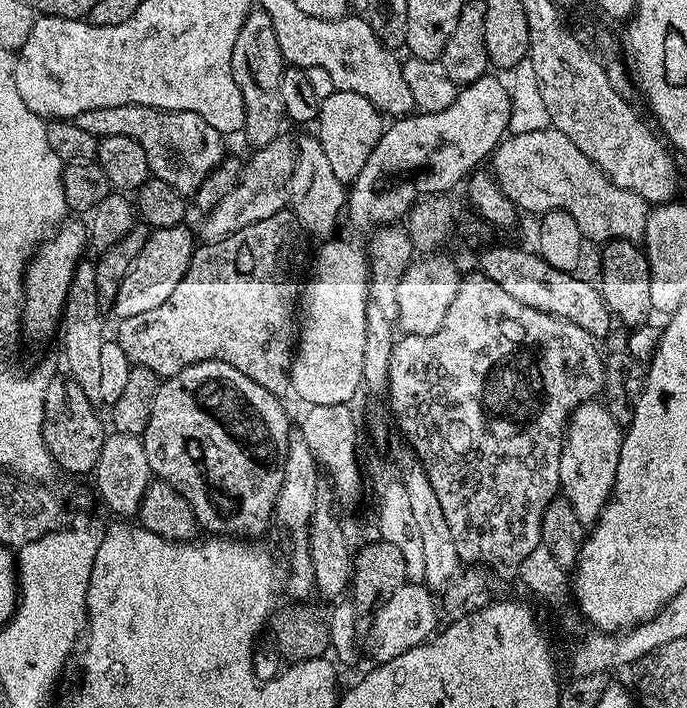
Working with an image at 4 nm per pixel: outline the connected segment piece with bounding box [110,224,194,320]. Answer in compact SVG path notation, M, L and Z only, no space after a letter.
M179 224L173 228L157 228L149 231L146 246L134 258L126 278L122 278L122 286L118 286L116 298L110 305L110 311L116 318L125 320L134 318L134 314L146 314L146 310L155 310L162 306L170 294L174 294L174 286L182 282L186 270L192 261L194 251L194 232L188 226Z

